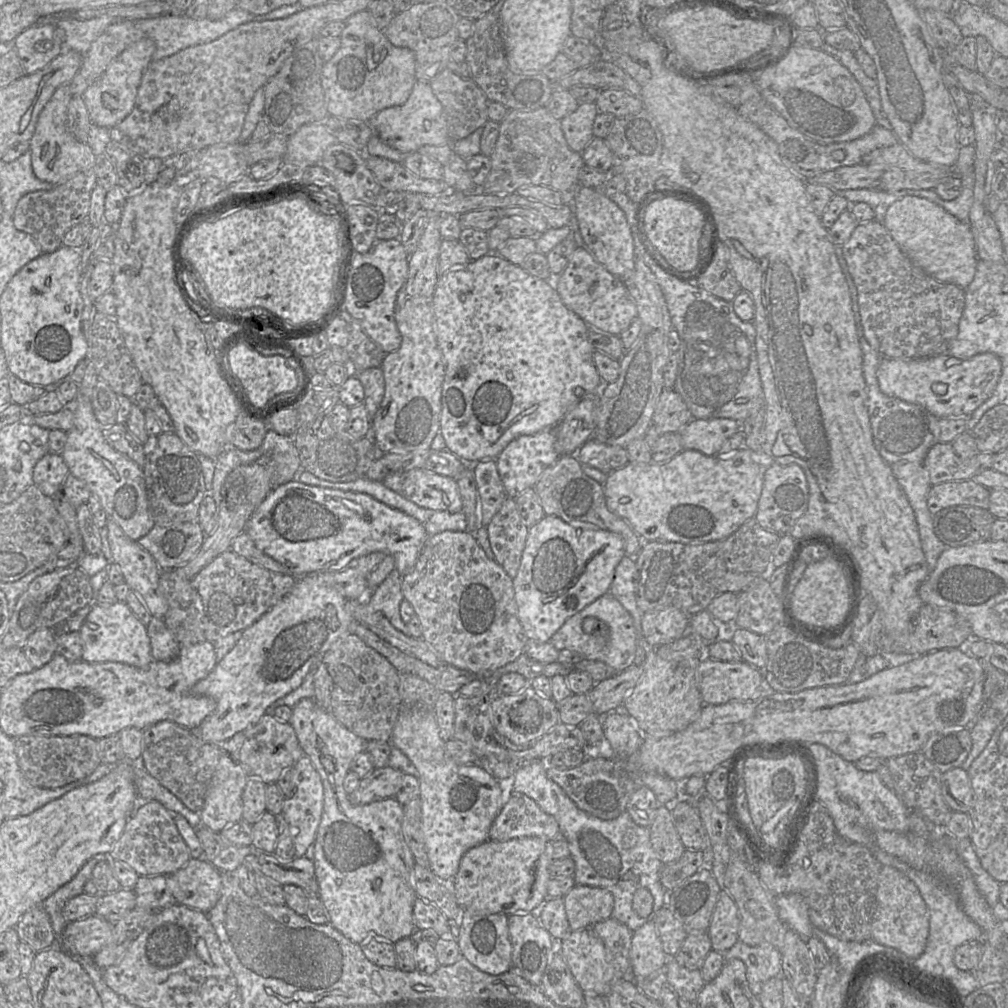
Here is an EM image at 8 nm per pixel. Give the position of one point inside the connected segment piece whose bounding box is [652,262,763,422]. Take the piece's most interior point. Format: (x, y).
(718, 377)

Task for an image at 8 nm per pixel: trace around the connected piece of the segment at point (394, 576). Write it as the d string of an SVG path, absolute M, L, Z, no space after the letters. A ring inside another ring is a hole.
M393 570L377 587L375 593L368 589L364 600L360 602L368 603L374 610L381 612L396 629L408 636L409 630L400 616L400 605L404 600L401 585L402 576L397 570Z

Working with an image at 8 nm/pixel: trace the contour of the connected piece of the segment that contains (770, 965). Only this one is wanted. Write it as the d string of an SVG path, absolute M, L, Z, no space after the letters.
M737 942L725 953L726 961L737 959L746 966L746 977L751 992L758 996L764 984L782 973L782 957L771 944L749 946Z

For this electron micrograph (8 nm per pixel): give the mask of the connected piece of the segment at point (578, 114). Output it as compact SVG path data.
M580 103L573 113L560 120L566 142L573 151L581 154L594 139L593 123L598 113L595 103Z

